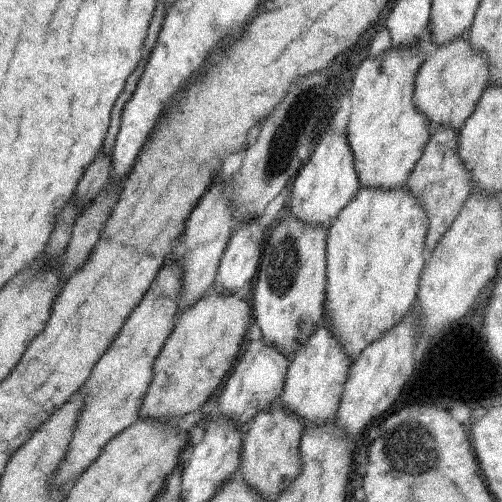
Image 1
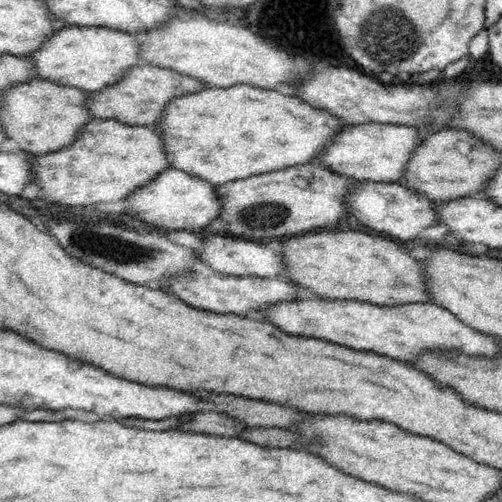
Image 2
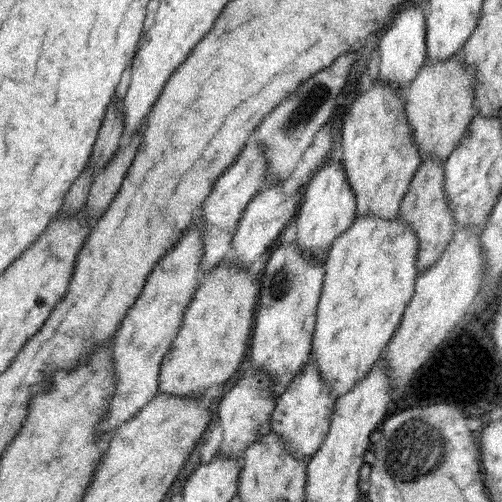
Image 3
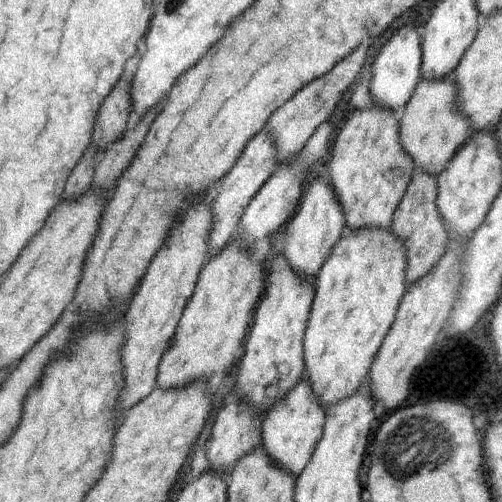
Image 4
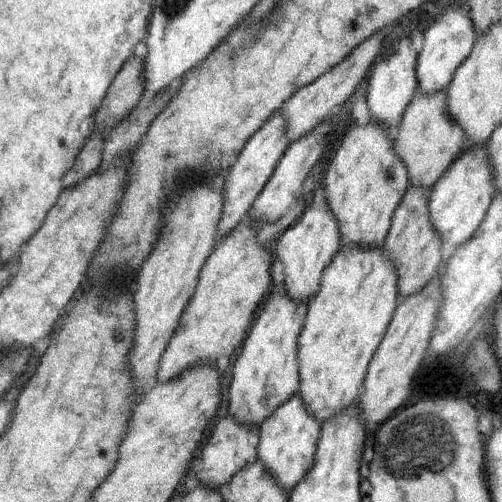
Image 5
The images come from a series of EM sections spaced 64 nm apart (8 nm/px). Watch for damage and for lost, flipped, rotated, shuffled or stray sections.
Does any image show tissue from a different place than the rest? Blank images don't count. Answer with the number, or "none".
none

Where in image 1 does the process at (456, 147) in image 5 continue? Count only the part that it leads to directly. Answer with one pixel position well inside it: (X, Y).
(449, 86)

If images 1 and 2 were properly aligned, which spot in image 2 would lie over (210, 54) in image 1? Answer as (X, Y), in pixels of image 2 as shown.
(77, 352)

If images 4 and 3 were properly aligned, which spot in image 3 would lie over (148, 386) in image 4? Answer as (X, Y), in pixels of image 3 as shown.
(152, 386)

